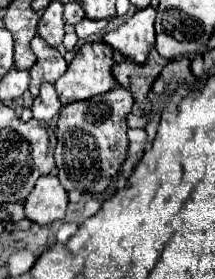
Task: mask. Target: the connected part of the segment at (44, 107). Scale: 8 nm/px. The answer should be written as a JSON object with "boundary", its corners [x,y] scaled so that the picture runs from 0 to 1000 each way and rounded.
{"boundary":[[[200,294],[191,337],[163,351],[144,394],[153,394],[153,423],[191,430],[191,437],[228,437],[284,394],[284,366],[265,351],[265,330],[256,330],[247,301]]]}

